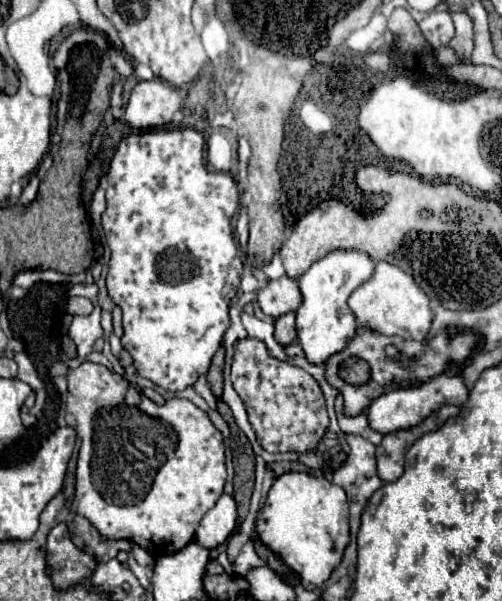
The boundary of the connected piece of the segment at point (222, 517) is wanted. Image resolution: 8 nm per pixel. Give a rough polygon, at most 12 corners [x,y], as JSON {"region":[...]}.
{"region":[[224,493],[200,521],[194,541],[226,543],[236,527],[236,501]]}

